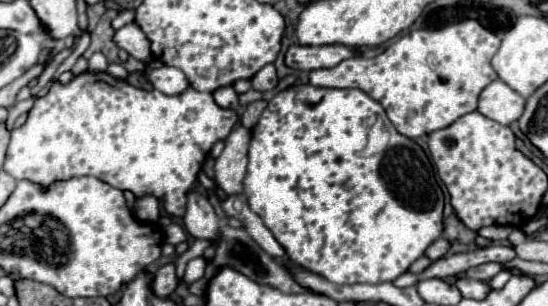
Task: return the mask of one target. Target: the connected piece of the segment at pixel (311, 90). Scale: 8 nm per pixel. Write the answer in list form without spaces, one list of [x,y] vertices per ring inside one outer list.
[[[292,85],[270,99],[252,129],[248,149],[244,195],[250,209],[260,215],[292,263],[338,285],[394,281],[426,253],[430,243],[442,237],[444,191],[434,165],[418,143],[414,143],[412,157],[412,139],[400,135],[388,123],[388,149],[372,157],[360,157],[362,119],[374,117],[370,107],[374,107],[374,101],[360,89]]]

